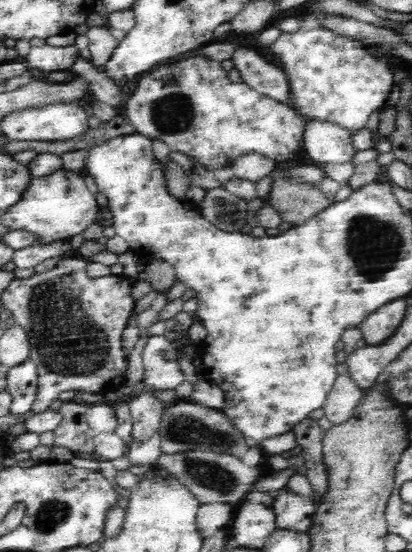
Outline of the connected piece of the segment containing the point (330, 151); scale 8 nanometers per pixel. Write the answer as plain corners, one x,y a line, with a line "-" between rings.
309,122
303,126
304,148
317,163
345,164
353,160
357,149
353,145
353,132
329,122

